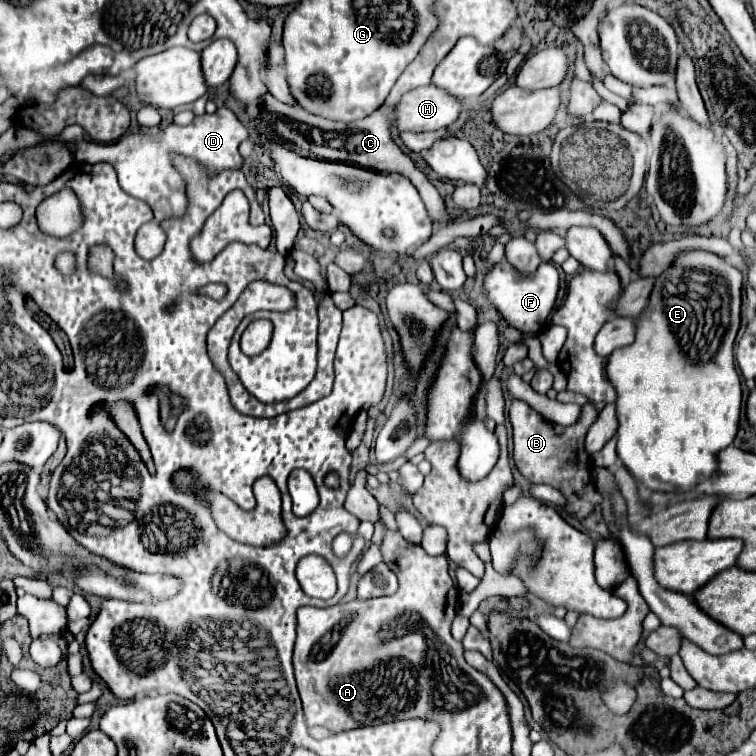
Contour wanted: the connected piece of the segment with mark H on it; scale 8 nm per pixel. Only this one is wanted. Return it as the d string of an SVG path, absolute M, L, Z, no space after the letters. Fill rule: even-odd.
M429 84L401 96L401 100L395 104L395 126L397 130L411 132L439 130L453 124L461 110L461 100Z

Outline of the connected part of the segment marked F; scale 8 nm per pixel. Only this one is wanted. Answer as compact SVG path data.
M503 262L487 272L483 288L485 288L485 298L501 310L507 324L511 324L513 328L525 334L537 334L539 330L545 328L547 316L555 306L555 298L559 290L559 272L551 262L543 262L543 268L537 268L531 276L519 276L515 268Z

